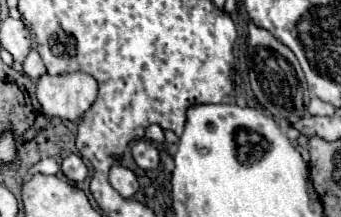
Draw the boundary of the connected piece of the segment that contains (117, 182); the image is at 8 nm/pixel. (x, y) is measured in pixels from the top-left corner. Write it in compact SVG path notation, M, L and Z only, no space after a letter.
M115 165L111 167L111 173L109 173L109 183L111 187L125 199L131 199L135 197L135 193L139 191L139 183L137 183L137 177L131 169L123 167L123 165Z

